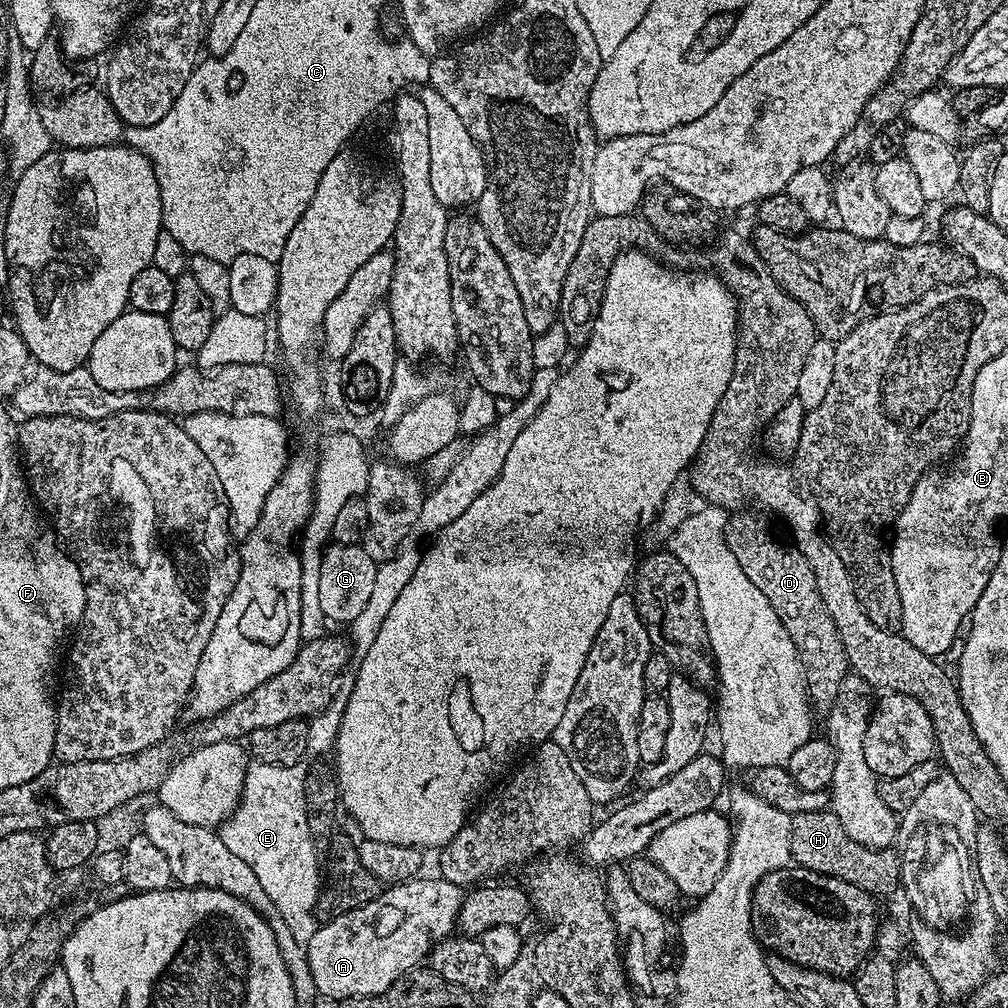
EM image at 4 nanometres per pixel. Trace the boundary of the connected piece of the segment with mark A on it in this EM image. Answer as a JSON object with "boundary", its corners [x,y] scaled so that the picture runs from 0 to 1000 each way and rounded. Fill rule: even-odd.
{"boundary":[[[439,871],[409,872],[396,877],[393,884],[385,885],[380,892],[373,893],[356,905],[349,905],[341,912],[333,914],[327,921],[322,921],[311,933],[309,945],[306,948],[308,965],[312,970],[312,978],[318,989],[326,988],[330,994],[336,994],[352,988],[374,988],[379,986],[395,970],[418,955],[417,952],[428,945],[431,938],[443,933],[452,921],[452,912],[456,906],[456,897],[461,886],[454,878],[448,878]]]}

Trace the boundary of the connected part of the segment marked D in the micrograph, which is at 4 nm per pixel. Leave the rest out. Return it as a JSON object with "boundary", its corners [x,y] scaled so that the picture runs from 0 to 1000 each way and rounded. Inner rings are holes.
{"boundary":[[[730,510],[724,516],[720,528],[722,544],[728,554],[738,563],[740,573],[760,589],[764,601],[768,601],[768,609],[780,621],[780,629],[794,650],[794,660],[798,662],[798,677],[802,684],[802,693],[809,705],[820,708],[825,702],[827,692],[831,692],[831,685],[835,677],[843,670],[839,645],[835,641],[835,633],[831,629],[831,621],[827,621],[827,613],[819,609],[819,601],[814,595],[810,581],[810,569],[803,557],[776,544],[758,524],[748,524],[748,516],[742,510]]]}

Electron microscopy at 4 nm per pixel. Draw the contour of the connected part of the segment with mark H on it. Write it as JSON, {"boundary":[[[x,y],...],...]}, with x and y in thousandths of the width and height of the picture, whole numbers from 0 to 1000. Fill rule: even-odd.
{"boundary":[[[824,804],[787,809],[784,843],[787,854],[793,860],[843,875],[862,885],[866,891],[884,890],[894,880],[892,848],[885,841],[860,841],[847,835],[839,823],[835,823],[835,815],[831,815]]]}

